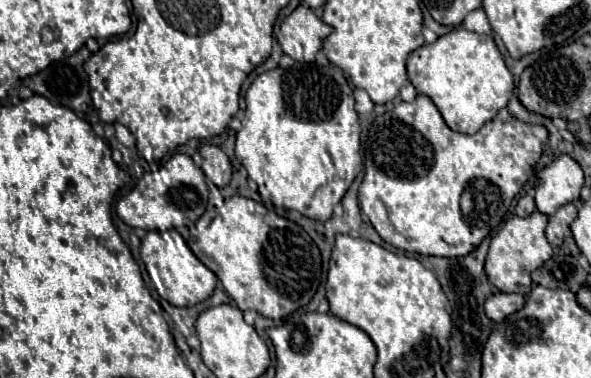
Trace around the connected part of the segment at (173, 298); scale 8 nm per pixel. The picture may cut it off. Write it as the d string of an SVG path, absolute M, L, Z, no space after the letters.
M174 229L166 234L148 232L140 246L140 257L158 294L172 306L194 306L206 300L216 288L216 274L192 254L184 238Z

